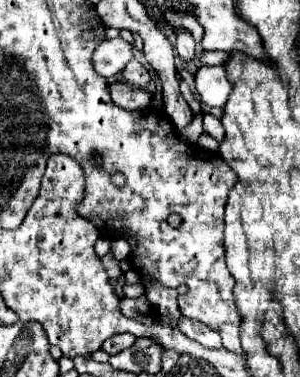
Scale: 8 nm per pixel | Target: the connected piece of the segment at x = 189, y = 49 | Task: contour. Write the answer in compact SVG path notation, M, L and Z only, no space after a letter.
M173 27L173 31L175 31L175 37L177 37L177 53L179 53L179 57L185 59L185 61L195 59L197 45L195 45L191 33L185 31L185 29L181 29L181 27Z

